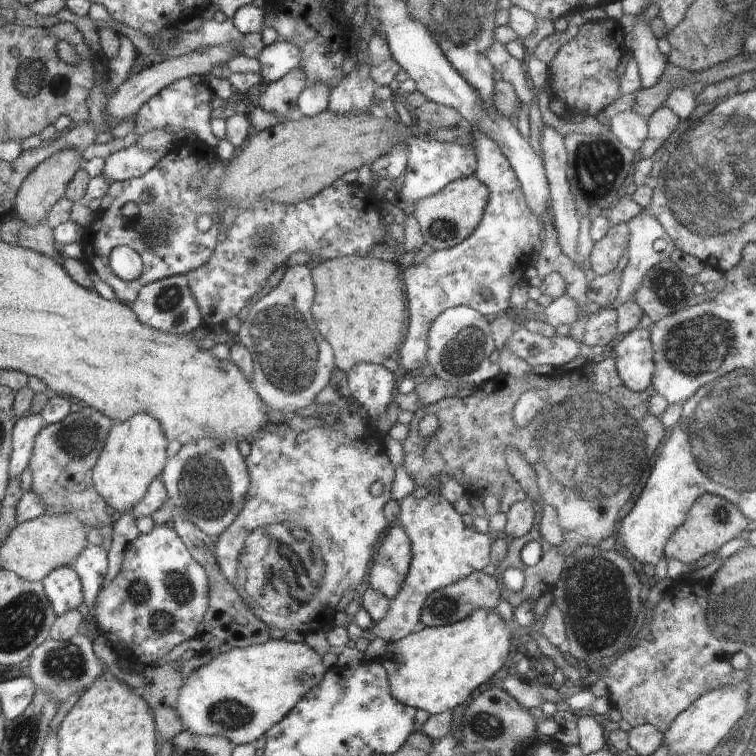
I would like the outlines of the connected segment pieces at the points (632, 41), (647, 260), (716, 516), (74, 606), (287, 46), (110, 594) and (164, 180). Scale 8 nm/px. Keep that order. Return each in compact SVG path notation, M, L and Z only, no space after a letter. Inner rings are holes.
M645 8L645 12L642 14L643 18L640 18L640 15L635 16L634 26L627 35L627 43L639 68L641 88L652 88L660 80L667 59L660 52L658 39L651 26L648 25L650 19L646 10Z
M644 208L642 212L635 219L627 222L630 229L630 236L628 238L628 263L621 272L620 286L618 287L617 303L623 303L634 296L634 292L640 287L640 282L644 278L650 268L655 264L668 260L670 254L674 251L675 246L672 239L666 234L663 226L658 222L657 218L654 218L654 214L648 212L648 208Z
M702 494L696 502L693 502L682 526L668 538L664 547L664 555L668 559L676 559L691 565L698 562L708 552L718 551L723 544L740 536L748 527L749 522L748 518L726 498L716 496L716 494Z
M72 567L52 570L42 583L57 617L68 614L70 610L78 610L84 603L82 584Z
M279 38L274 43L266 45L257 58L261 66L259 74L262 81L266 84L278 82L290 70L300 67L301 54L301 48Z
M156 524L152 532L139 533L136 540L128 542L120 572L112 582L102 585L97 594L94 617L99 633L112 644L118 658L148 667L170 654L181 642L196 637L197 626L202 622L208 605L209 580L206 571L192 558L174 529Z
M185 141L179 143L171 151L168 151L160 160L139 177L129 178L123 182L111 182L109 184L108 194L112 196L112 204L101 211L101 213L87 224L82 236L80 245L83 250L83 261L91 269L92 272L98 274L98 278L103 280L114 290L116 300L124 302L124 304L132 304L138 296L140 288L157 280L188 274L190 271L196 271L197 268L203 267L212 256L212 252L216 248L218 242L218 234L221 225L224 222L222 204L218 202L218 184L220 178L226 170L228 161L221 161L211 150L206 149L196 141ZM199 174L203 182L199 187L190 185L194 175ZM150 194L150 203L144 203L144 196ZM128 202L134 202L138 206L138 214L128 217L122 216L122 207ZM126 245L135 250L142 258L143 270L138 276L138 280L126 282L118 278L111 269L109 256L114 247Z

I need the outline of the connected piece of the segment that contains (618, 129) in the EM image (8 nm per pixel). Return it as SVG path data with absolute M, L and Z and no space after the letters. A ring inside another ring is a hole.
M634 110L616 114L609 122L609 130L626 148L636 153L648 134L647 122Z

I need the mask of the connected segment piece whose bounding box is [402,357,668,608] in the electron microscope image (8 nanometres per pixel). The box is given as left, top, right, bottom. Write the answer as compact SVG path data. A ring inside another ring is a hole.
M588 358L587 362L570 374L569 378L564 377L563 373L543 379L534 372L522 378L498 373L488 382L477 386L470 396L441 398L434 404L419 407L402 444L404 470L412 476L416 487L426 486L431 488L431 493L438 492L438 479L444 475L463 486L466 495L480 500L494 496L499 499L499 510L508 510L508 502L512 502L512 498L504 498L504 480L514 478L516 482L520 482L527 494L527 500L534 506L536 522L526 536L514 539L508 545L506 557L495 566L493 575L500 588L501 598L513 608L522 604L522 600L536 601L540 596L552 592L552 588L555 588L554 582L564 568L564 558L568 556L568 552L574 552L582 544L598 546L602 540L616 533L618 512L631 499L632 492L649 468L650 462L646 461L647 458L652 456L668 432L660 422L660 417L649 413L649 396L646 391L632 392L626 388L615 368L615 358ZM541 385L545 385L548 392L547 406L526 428L516 429L512 420L513 405L524 392ZM426 414L434 414L440 424L436 434L428 442L420 436L419 431L420 421ZM544 506L553 506L556 509L556 518L561 527L560 536L563 536L561 545L550 545L540 535L539 524ZM530 541L538 541L543 549L542 559L533 567L527 567L521 559L521 550ZM506 568L518 568L525 574L525 584L520 592L512 592L504 586L502 574Z

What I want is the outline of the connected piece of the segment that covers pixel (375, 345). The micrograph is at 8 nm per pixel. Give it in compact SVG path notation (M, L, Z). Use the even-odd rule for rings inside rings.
M352 254L323 260L311 271L315 284L312 322L332 346L336 367L347 373L358 363L382 365L386 358L397 356L408 322L403 269L398 261Z

